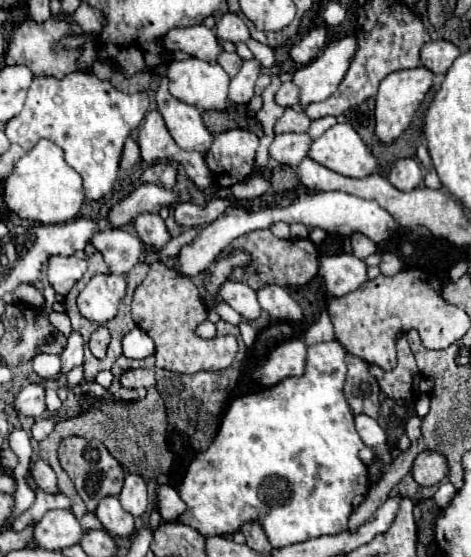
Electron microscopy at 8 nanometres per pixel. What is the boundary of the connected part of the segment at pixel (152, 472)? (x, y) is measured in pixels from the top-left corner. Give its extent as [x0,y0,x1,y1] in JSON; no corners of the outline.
[38,387,172,519]

